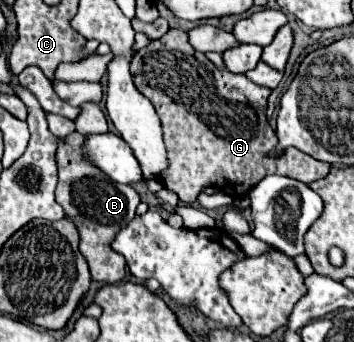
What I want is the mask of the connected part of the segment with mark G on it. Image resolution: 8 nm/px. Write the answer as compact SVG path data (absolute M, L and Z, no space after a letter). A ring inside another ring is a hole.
M168 30L162 38L138 50L130 70L134 84L154 104L162 120L168 168L160 172L160 182L176 192L182 202L194 202L204 186L214 186L232 198L244 198L268 174L284 174L306 184L328 174L328 162L320 162L296 148L286 148L282 162L270 158L268 154L278 144L276 132L266 120L270 90L256 86L244 74L216 68L190 46L184 30Z

